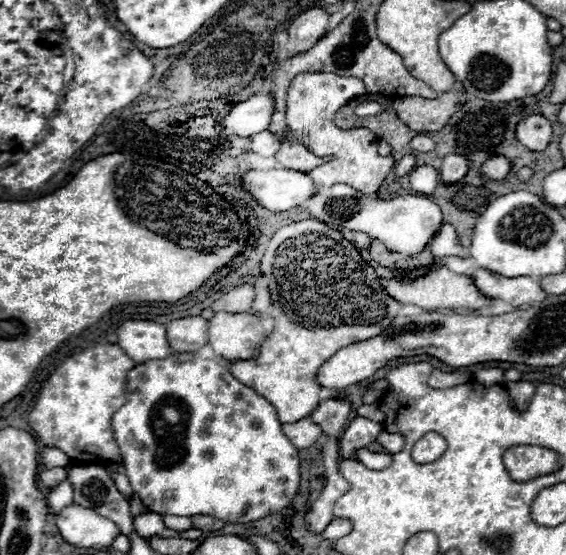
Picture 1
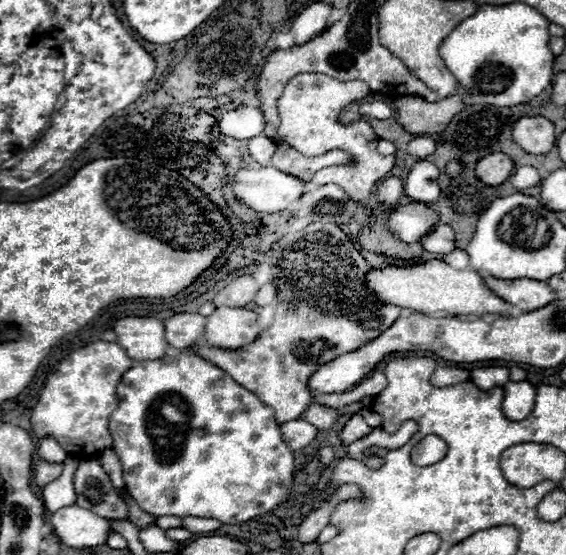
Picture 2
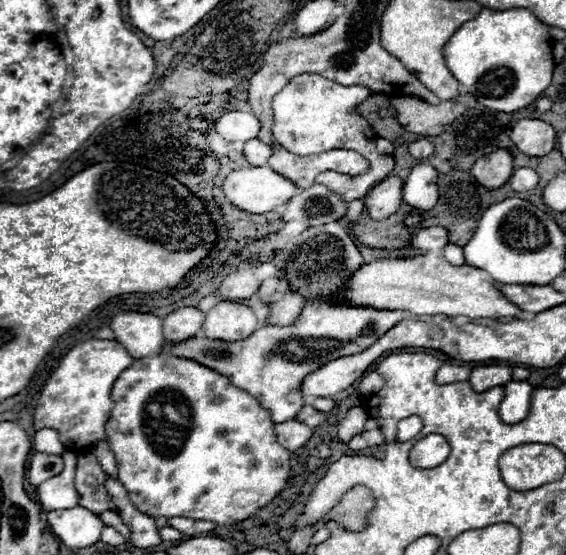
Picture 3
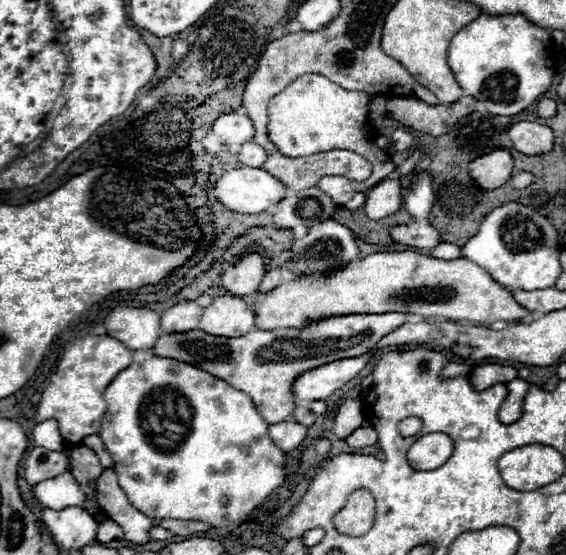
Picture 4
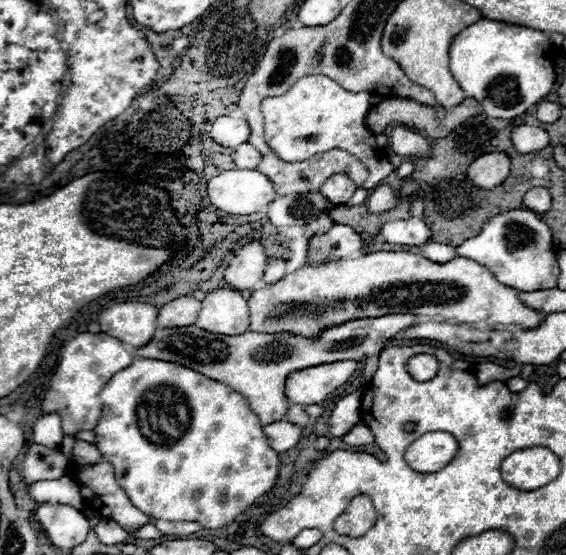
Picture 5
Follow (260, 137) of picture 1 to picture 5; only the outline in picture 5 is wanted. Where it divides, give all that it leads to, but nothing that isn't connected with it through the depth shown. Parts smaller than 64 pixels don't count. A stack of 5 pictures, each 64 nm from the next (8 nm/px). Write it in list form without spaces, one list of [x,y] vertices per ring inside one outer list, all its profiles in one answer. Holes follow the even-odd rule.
[[[240,144],[234,152],[234,164],[236,168],[256,168],[262,160],[262,154],[252,144]]]

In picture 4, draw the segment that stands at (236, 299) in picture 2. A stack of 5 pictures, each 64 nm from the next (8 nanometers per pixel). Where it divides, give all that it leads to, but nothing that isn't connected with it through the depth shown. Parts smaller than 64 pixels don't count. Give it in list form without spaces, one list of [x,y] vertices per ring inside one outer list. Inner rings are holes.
[[[252,252],[240,258],[232,268],[222,274],[222,288],[232,296],[250,296],[258,292],[258,286],[264,276],[262,258]]]

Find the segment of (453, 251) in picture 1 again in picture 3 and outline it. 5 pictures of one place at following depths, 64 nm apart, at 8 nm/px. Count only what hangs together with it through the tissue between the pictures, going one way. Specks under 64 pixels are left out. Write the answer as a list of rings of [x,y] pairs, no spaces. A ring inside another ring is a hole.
[[[418,228],[412,234],[412,244],[424,252],[440,252],[450,244],[446,228]]]

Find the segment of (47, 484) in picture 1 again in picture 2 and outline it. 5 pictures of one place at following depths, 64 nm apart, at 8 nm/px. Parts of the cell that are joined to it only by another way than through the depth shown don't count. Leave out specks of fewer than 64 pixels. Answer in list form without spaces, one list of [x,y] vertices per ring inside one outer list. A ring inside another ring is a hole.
[[[36,458],[34,468],[32,468],[32,480],[34,480],[34,484],[46,486],[52,480],[60,478],[60,474],[62,474],[62,464],[50,464],[50,462],[44,462],[44,460]]]

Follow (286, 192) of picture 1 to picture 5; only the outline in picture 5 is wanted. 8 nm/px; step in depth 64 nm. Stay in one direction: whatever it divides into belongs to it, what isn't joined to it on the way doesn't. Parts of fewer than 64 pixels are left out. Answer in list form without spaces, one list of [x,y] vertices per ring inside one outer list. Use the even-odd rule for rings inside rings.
[[[224,170],[216,174],[206,188],[208,200],[218,210],[228,214],[256,214],[264,212],[278,192],[268,176],[258,170]]]

